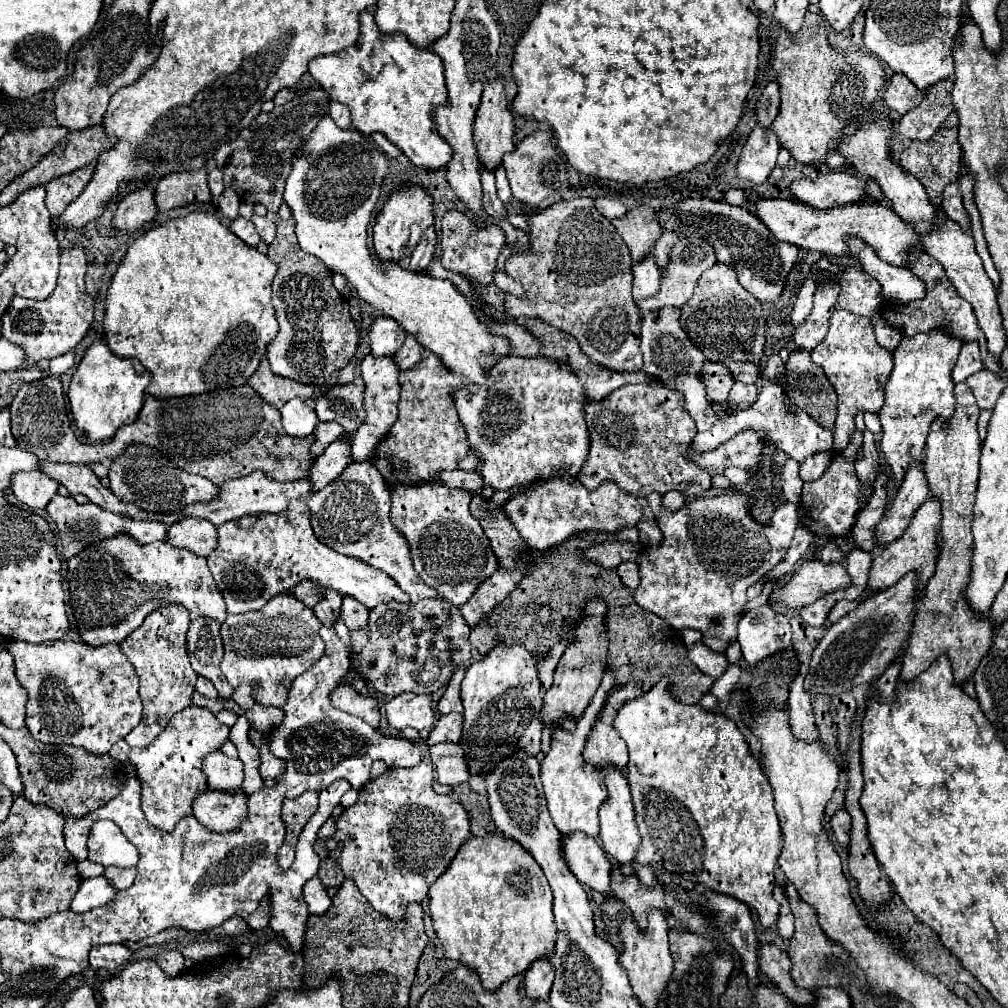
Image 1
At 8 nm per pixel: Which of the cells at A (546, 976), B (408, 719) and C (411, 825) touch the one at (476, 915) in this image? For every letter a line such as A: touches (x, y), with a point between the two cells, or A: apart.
A: touches (534, 961)
B: apart
C: touches (445, 868)

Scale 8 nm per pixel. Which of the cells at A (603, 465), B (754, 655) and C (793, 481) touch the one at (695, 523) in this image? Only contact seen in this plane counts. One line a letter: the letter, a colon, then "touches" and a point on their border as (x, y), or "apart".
A: touches (652, 494)
B: touches (736, 627)
C: touches (791, 502)

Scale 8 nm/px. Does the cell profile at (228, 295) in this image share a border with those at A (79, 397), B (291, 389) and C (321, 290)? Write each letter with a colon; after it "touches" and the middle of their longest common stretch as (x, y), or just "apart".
A: touches (131, 357)
B: touches (255, 370)
C: touches (271, 301)

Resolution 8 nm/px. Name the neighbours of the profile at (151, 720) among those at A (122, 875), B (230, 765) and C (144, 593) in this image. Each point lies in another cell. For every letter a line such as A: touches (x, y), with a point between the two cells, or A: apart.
A: apart
B: apart
C: touches (154, 611)

